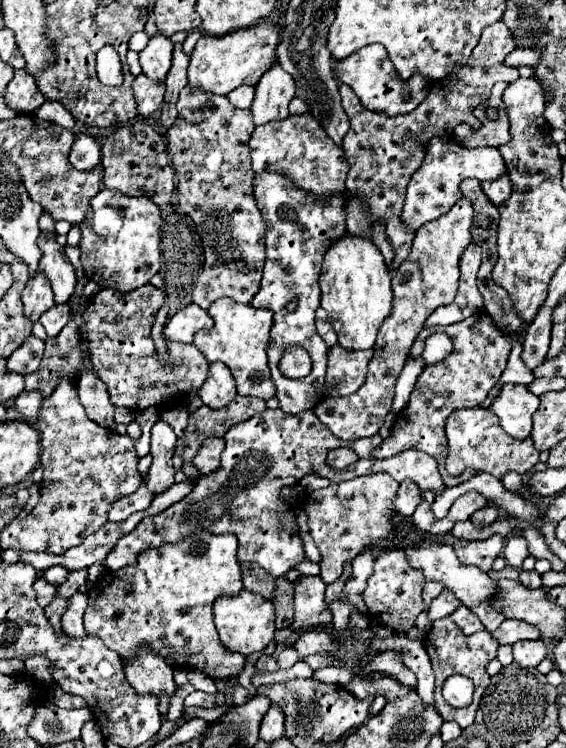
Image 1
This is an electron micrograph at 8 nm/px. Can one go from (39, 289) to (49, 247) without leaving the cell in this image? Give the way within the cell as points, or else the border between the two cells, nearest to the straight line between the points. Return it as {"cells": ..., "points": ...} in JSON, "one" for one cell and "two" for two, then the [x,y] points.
{"cells":"two","points":[[39,270],[43,273],[45,280],[48,280],[49,284],[52,286],[55,304]]}

